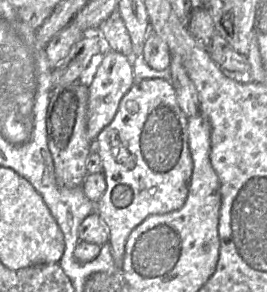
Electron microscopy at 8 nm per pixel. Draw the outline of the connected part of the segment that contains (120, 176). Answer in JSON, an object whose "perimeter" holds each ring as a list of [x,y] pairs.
{"perimeter":[[[144,79],[136,81],[124,95],[114,119],[96,138],[95,149],[101,157],[107,182],[106,191],[97,203],[97,212],[110,232],[112,257],[121,276],[126,242],[131,232],[148,216],[178,210],[186,202],[193,171],[187,119],[170,81]]]}

